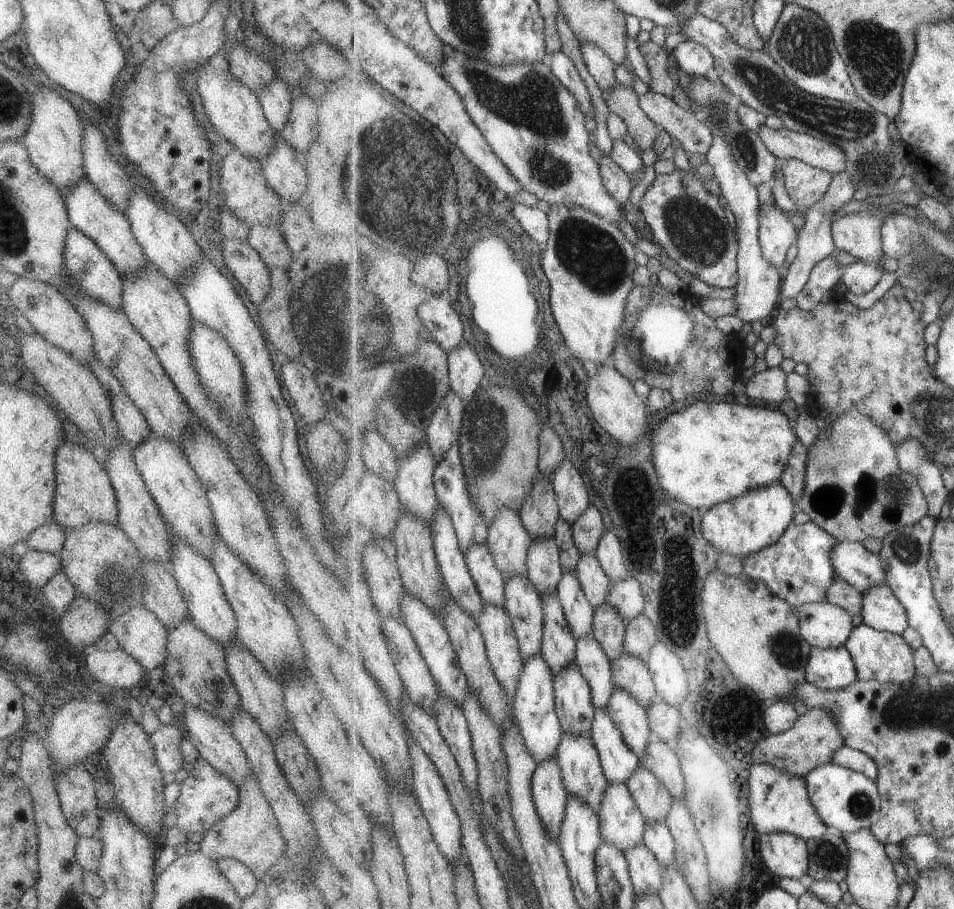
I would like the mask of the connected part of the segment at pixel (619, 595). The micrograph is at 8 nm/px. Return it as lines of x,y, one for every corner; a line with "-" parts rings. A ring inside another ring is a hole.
633,575
611,585
609,606
617,608
626,621
631,622
644,614
645,595
641,583

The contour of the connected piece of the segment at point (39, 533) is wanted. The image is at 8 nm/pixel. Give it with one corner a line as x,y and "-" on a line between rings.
50,519
43,526
31,530
29,536
25,538
25,542
22,543
22,547
26,550
47,552
47,554
53,554
55,558
59,558
63,540
65,540
65,529

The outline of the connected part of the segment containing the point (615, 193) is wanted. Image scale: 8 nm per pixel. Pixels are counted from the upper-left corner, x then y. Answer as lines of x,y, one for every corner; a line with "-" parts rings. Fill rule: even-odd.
601,156
599,166
601,166
601,176
603,176
603,182
609,194
620,202
621,204
627,204
629,196
631,196
631,190
633,190
633,180
631,176
625,172
613,157

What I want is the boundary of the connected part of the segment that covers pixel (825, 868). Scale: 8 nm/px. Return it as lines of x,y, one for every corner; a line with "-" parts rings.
830,830
821,838
807,840
809,875
815,881
843,882
849,872
849,846
841,832

